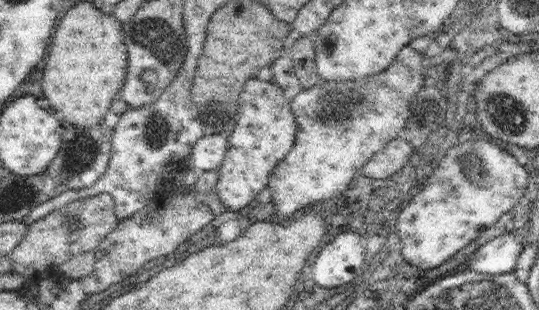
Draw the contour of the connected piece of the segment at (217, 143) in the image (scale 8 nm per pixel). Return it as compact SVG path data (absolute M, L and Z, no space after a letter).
M205 135L193 145L190 160L195 168L202 170L218 170L224 159L228 141L222 135Z

